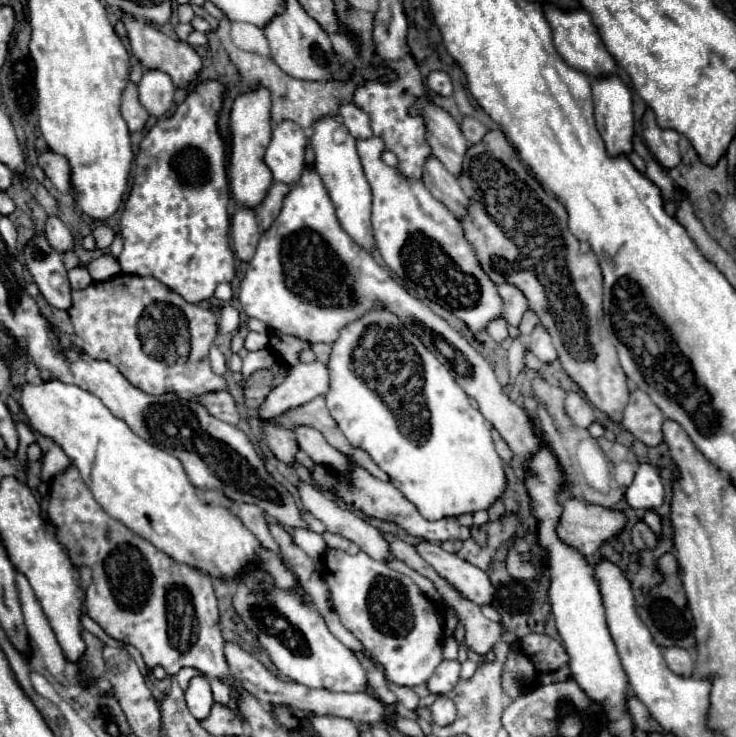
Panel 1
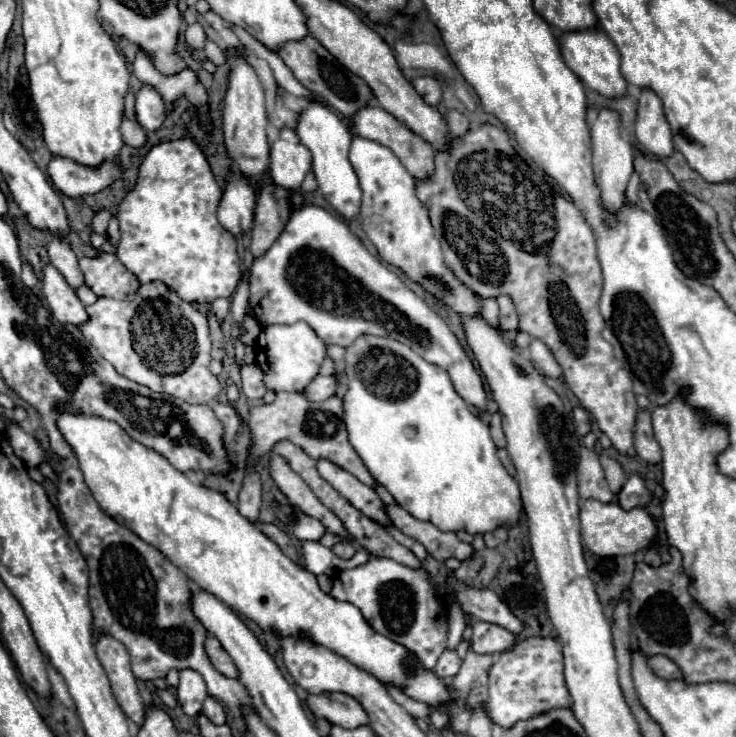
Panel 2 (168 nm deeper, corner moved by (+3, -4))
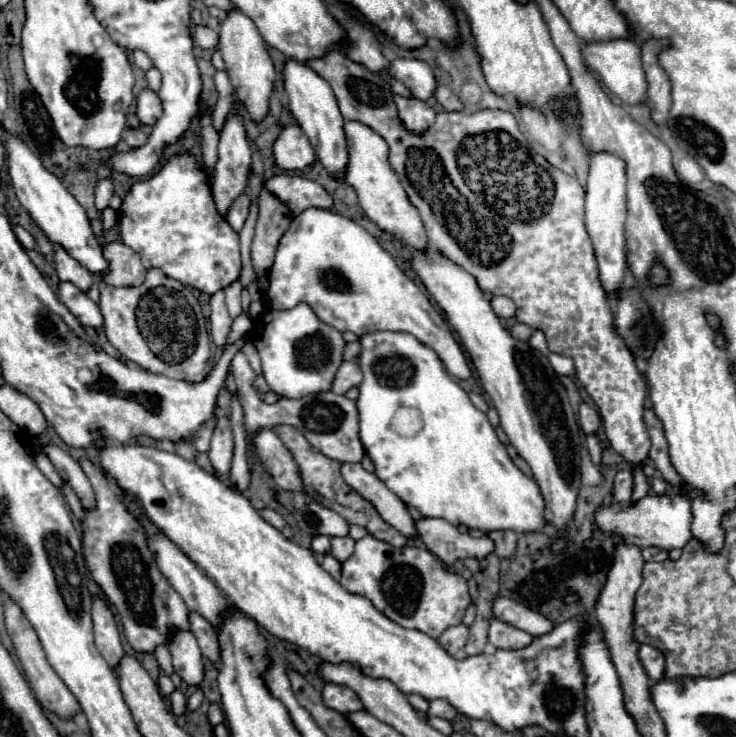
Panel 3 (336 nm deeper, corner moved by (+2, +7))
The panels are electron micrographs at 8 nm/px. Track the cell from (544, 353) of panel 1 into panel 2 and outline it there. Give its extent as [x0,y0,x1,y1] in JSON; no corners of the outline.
[528,340,562,378]

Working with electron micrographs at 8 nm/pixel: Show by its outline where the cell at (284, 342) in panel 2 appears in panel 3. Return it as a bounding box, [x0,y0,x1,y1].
[249,303,343,399]

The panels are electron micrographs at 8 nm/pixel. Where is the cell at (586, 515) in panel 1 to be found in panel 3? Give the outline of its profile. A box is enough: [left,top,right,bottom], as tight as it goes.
[595,495,693,551]

